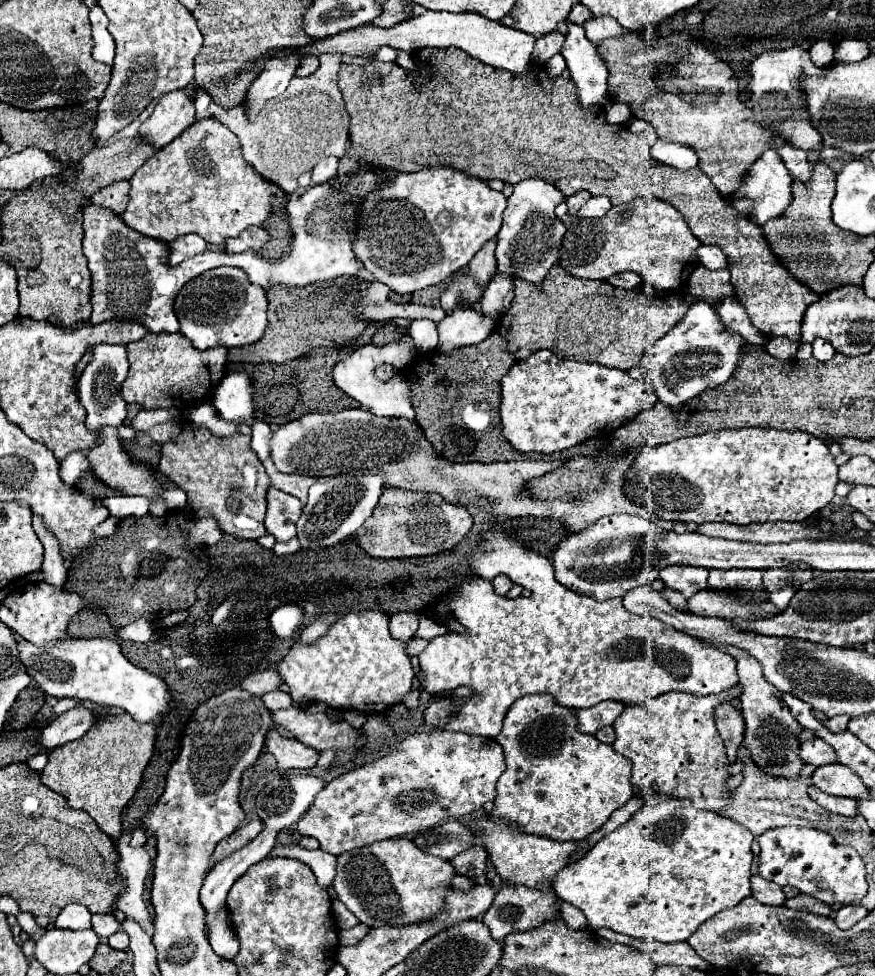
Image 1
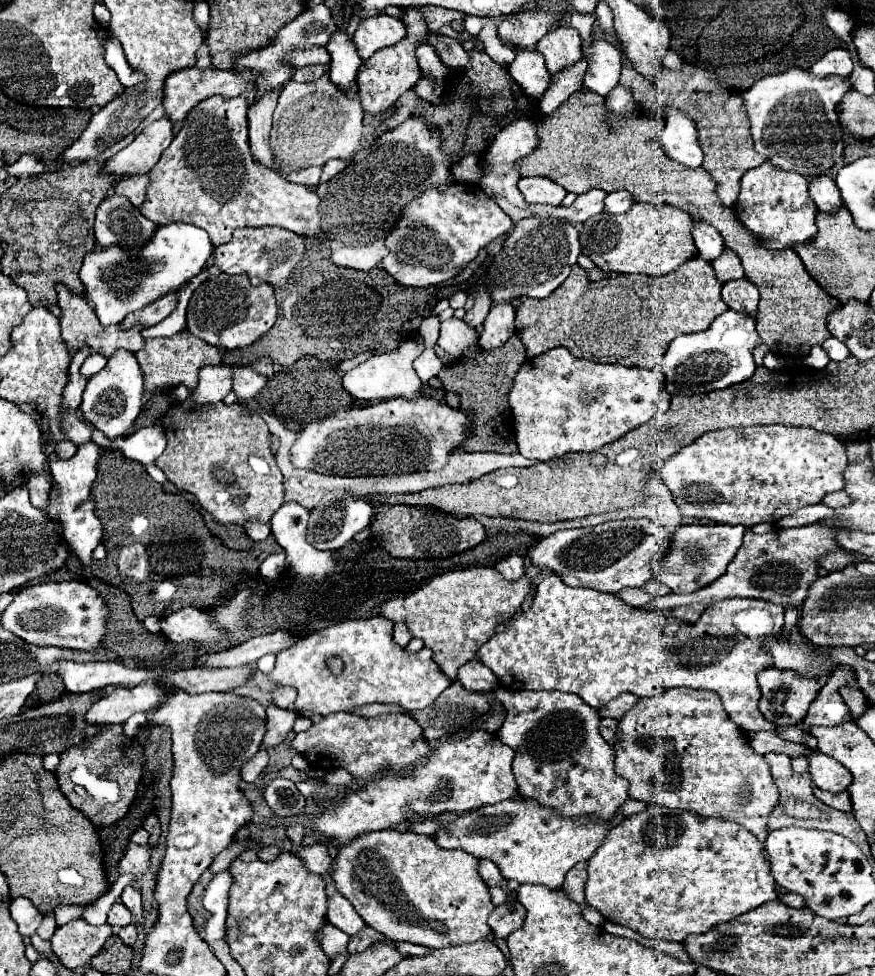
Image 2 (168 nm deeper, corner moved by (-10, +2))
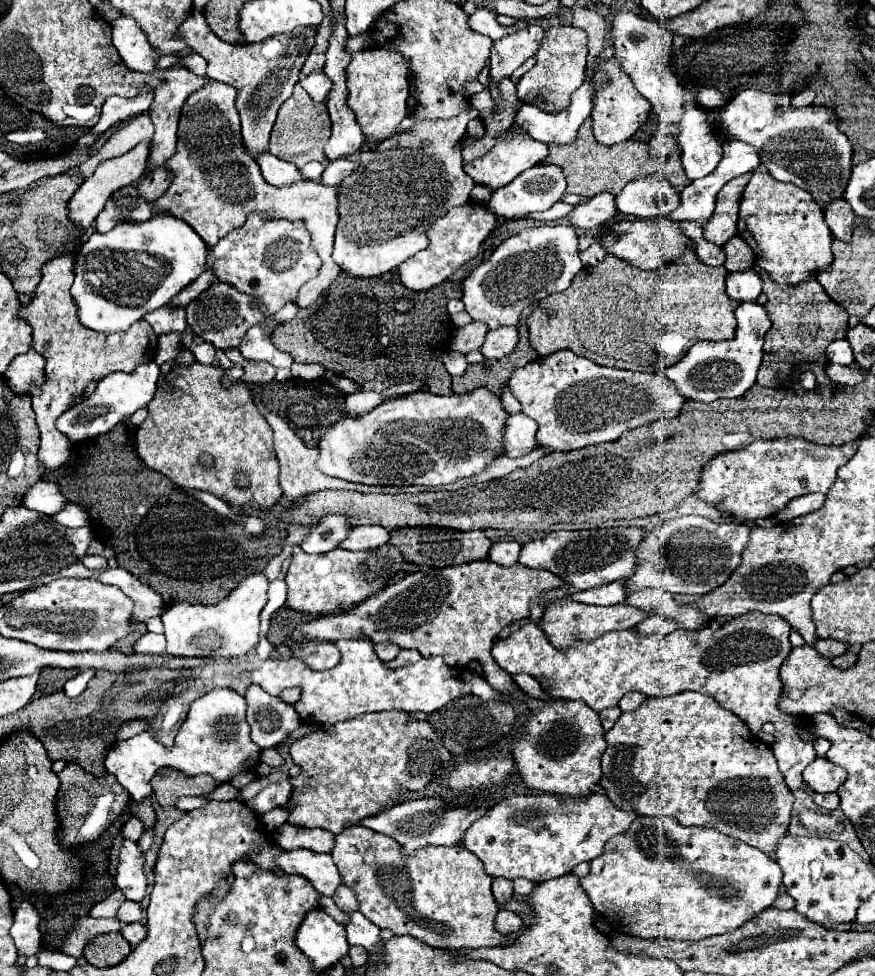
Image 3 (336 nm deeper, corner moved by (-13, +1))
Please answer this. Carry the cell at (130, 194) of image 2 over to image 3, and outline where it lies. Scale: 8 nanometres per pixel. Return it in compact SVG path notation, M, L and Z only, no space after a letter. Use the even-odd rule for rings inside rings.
M164 169L164 171L154 171L154 175L150 175L150 179L144 177L144 179L138 183L138 191L140 191L140 195L142 195L148 203L152 203L152 201L156 201L156 199L168 189L170 181L172 181L172 173L170 173L168 169Z

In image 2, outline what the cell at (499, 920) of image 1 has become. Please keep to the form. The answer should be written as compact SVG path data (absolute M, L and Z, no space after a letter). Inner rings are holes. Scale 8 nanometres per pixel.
M509 898L505 904L495 906L489 916L489 926L495 938L507 938L511 932L519 930L525 922L525 908L519 900Z

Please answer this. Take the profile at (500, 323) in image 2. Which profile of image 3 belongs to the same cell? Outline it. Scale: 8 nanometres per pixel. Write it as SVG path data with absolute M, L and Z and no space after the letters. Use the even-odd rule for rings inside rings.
M502 327L498 331L488 331L486 341L482 345L484 359L502 359L514 351L518 345L518 331L516 327Z

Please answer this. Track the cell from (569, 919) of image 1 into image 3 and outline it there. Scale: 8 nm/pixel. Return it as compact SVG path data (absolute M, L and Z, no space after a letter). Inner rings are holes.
M548 793L510 795L466 831L462 845L484 863L490 877L524 877L542 883L570 873L582 861L602 855L606 841L624 833L634 819L634 813L616 809L604 793L592 793L586 799L556 799Z

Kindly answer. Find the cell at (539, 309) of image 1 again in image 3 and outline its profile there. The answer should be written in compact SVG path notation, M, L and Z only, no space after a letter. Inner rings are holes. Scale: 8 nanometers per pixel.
M684 249L676 261L654 271L644 271L608 253L600 265L584 267L564 293L548 295L540 301L540 307L528 319L530 345L542 357L552 355L558 349L570 349L596 365L628 371L664 371L678 363L696 341L734 339L734 311L740 301L726 295L726 275L726 267L704 265L694 249Z

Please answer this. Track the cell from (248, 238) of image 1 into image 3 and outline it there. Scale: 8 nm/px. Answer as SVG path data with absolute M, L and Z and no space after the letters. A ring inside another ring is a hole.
M250 213L242 227L216 243L212 269L222 283L254 297L264 315L274 315L286 303L294 303L300 287L318 275L322 261L310 241L310 233L302 221L264 219L260 213Z

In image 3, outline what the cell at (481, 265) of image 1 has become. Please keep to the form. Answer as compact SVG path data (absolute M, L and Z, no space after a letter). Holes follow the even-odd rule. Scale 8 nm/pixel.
M472 321L460 329L456 329L456 333L452 335L450 347L462 355L468 355L472 351L478 351L484 343L484 337L488 333L488 327L484 323Z

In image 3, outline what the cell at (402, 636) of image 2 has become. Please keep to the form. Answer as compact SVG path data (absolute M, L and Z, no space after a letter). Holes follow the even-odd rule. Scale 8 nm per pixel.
M378 643L378 645L374 645L374 653L376 653L376 657L380 661L392 661L398 655L398 651L400 649L390 645L390 643Z

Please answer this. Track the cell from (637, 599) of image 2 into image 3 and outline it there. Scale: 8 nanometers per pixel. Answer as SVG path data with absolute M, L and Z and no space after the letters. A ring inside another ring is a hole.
M612 581L602 587L576 591L570 595L570 599L578 601L578 603L588 603L588 605L618 605L618 603L626 601L626 591L620 581Z

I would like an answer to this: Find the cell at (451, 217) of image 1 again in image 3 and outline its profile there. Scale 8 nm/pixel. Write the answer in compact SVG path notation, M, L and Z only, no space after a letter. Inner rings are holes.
M468 201L462 207L450 209L442 219L434 221L434 225L430 227L430 233L428 233L430 247L426 251L420 251L414 257L410 257L398 269L402 283L412 291L426 291L430 287L440 285L456 269L460 269L462 265L466 265L470 259L474 259L478 255L482 241L494 231L496 223L498 223L498 217L490 215L482 203Z

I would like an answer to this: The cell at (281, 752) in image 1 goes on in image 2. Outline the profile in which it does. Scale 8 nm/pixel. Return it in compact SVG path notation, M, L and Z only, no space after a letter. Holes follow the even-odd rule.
M277 706L267 708L267 734L263 738L263 746L279 746L285 742L289 730L293 728L297 714L291 710L283 710Z

